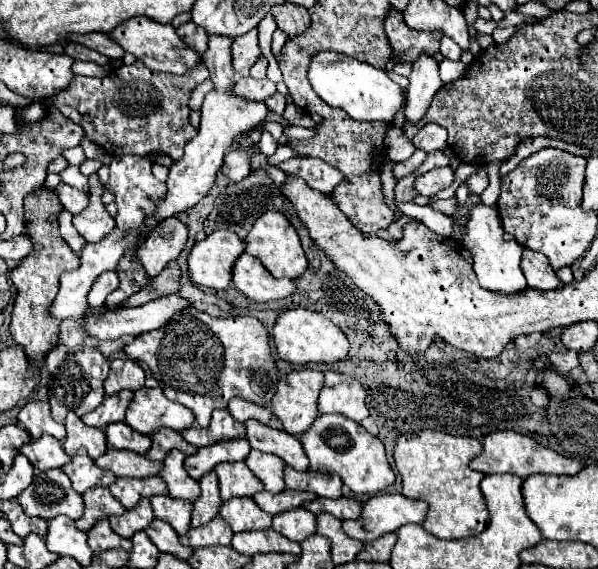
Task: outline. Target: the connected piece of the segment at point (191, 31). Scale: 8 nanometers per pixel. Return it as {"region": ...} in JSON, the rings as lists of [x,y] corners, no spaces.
{"region":[[[194,22],[182,24],[176,32],[180,34],[180,38],[186,40],[188,46],[196,48],[200,54],[204,54],[204,50],[208,48],[208,34],[204,34],[204,30],[200,30],[200,26],[196,26]]]}

